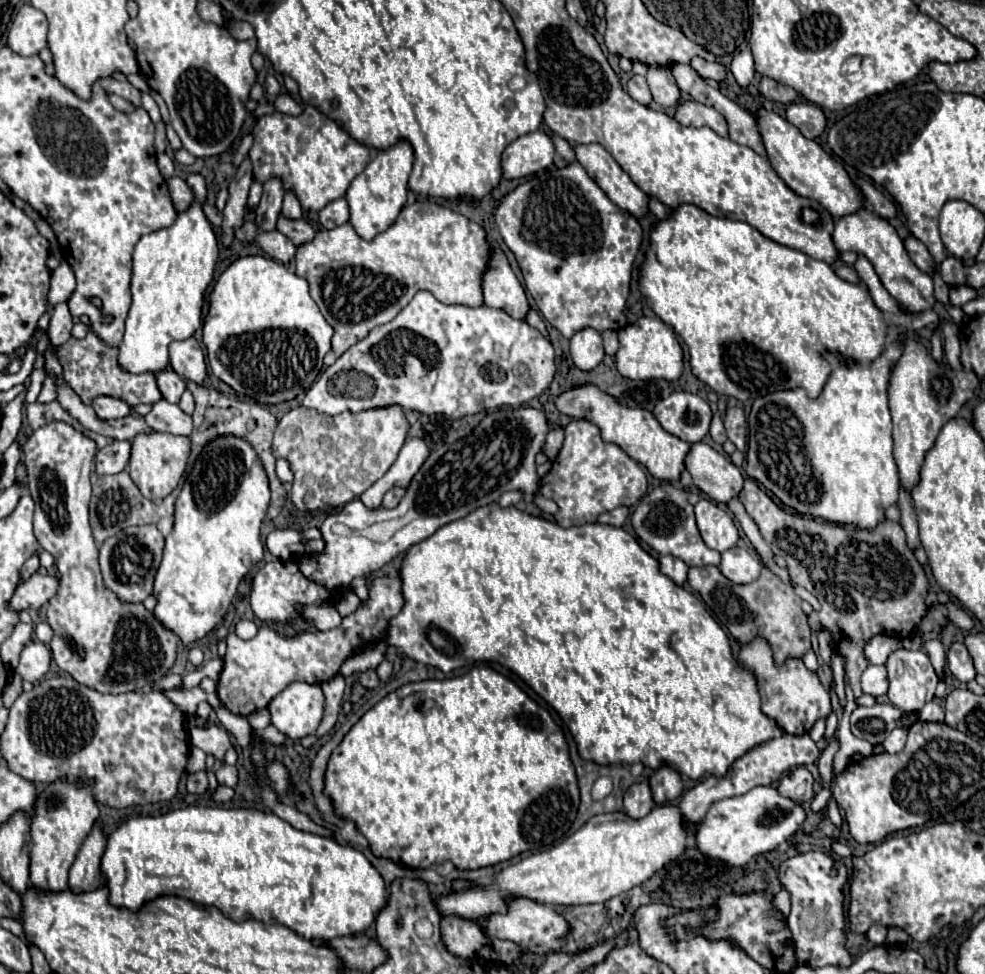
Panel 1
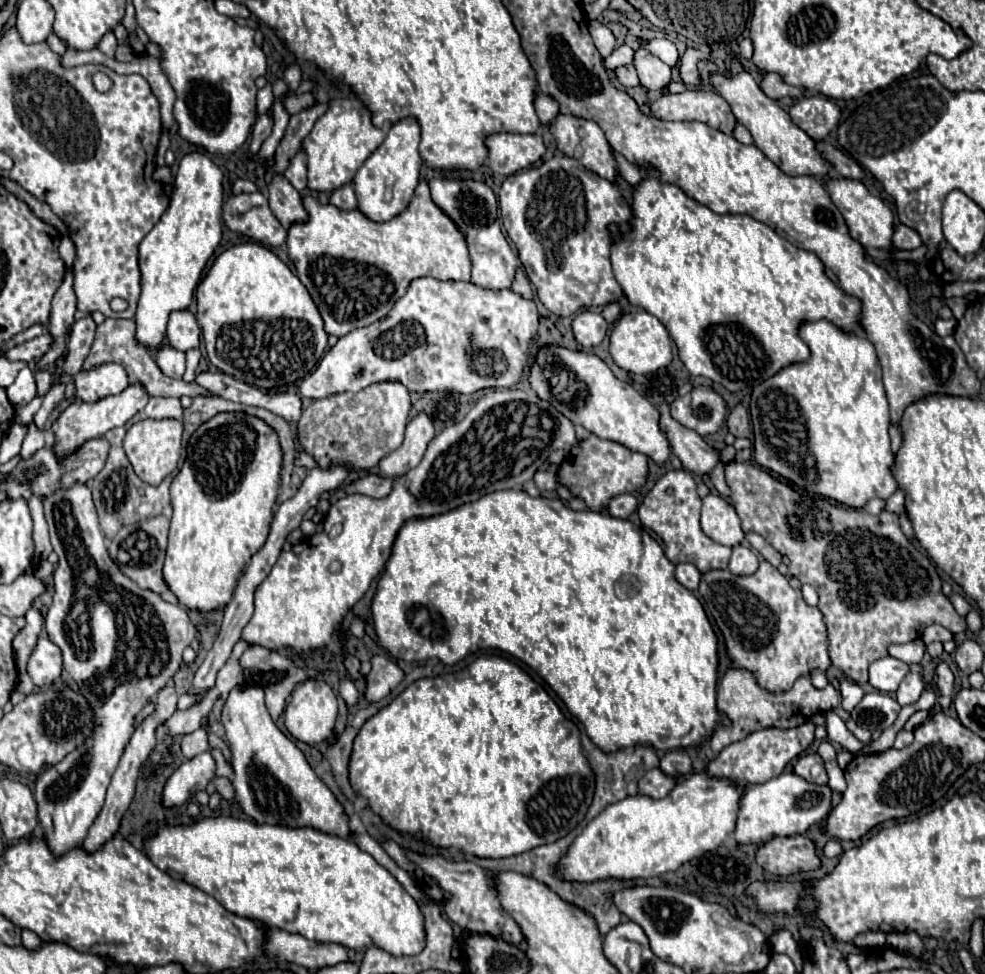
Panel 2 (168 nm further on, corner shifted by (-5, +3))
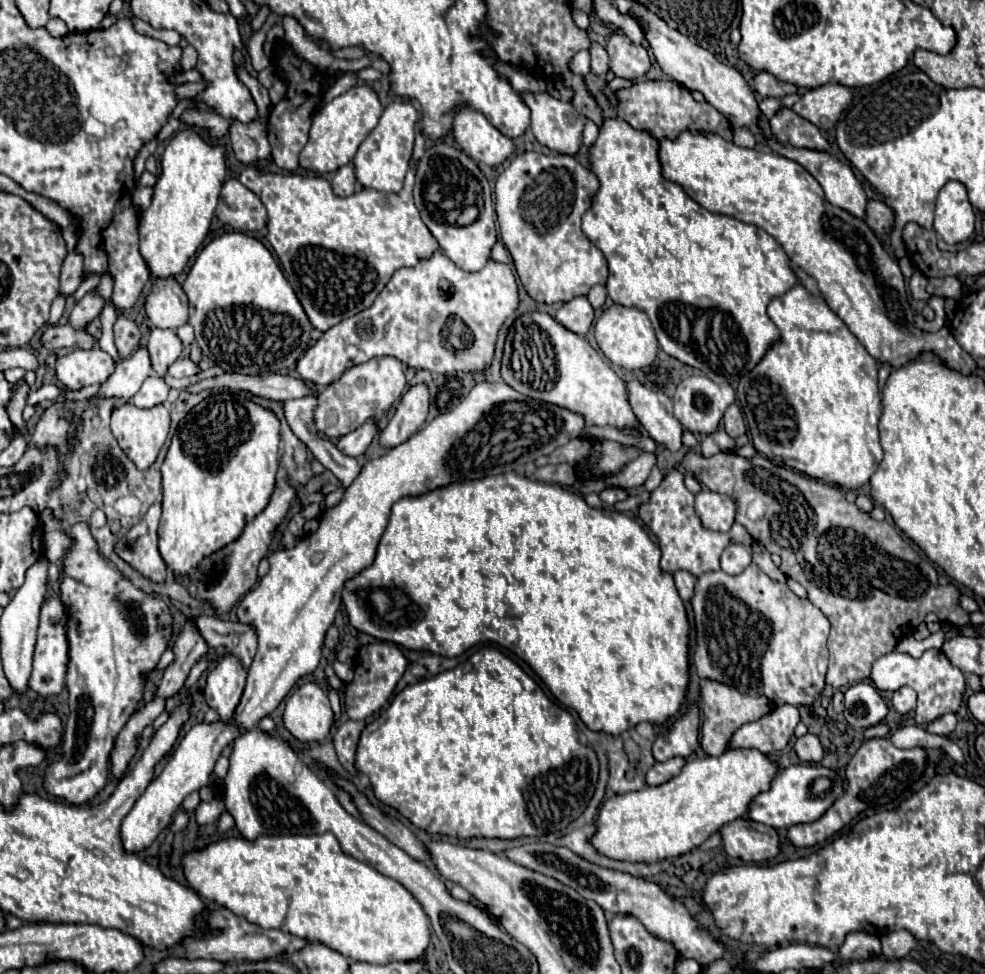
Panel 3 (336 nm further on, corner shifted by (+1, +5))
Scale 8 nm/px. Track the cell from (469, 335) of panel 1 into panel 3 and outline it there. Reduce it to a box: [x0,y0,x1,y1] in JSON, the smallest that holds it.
[297,250,517,386]

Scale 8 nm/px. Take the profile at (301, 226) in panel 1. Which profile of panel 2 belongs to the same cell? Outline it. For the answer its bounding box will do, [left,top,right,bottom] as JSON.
[269,176,307,228]

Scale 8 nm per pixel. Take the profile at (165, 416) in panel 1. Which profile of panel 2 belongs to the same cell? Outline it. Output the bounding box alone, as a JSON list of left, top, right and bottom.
[145,398,185,420]

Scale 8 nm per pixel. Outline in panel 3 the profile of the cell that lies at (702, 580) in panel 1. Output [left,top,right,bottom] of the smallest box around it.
[691,564,829,706]

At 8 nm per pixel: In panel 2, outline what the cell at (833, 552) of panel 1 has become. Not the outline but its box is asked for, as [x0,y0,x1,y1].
[725,462,965,684]

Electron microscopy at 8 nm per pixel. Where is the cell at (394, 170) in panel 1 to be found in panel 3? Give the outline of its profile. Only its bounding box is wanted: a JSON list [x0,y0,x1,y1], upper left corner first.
[353,100,419,192]

